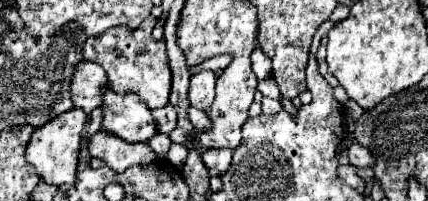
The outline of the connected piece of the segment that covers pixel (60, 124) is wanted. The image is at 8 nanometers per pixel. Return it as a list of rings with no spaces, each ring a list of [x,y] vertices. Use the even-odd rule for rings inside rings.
[[[73,108],[69,112],[63,112],[61,116],[55,116],[47,124],[33,130],[31,140],[27,144],[25,160],[37,170],[37,174],[47,184],[73,184],[75,182],[75,170],[79,160],[79,146],[81,146],[81,130],[87,122],[87,114],[81,108]]]

